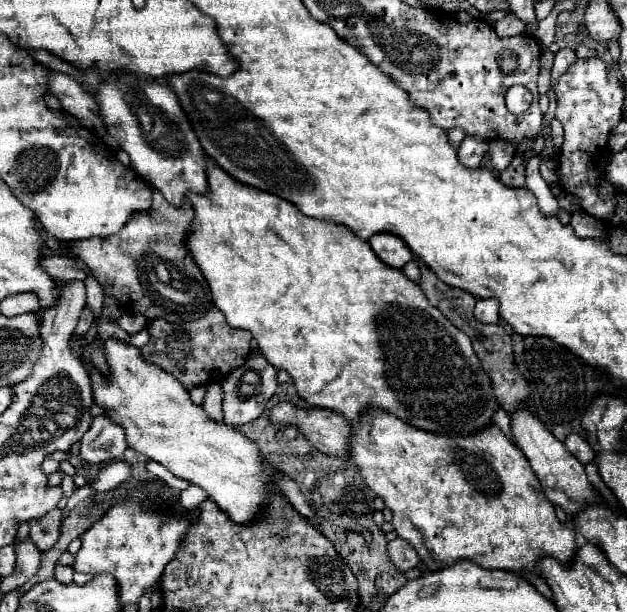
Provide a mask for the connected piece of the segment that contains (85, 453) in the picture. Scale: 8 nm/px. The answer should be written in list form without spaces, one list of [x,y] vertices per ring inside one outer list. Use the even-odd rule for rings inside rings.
[[[95,417],[91,429],[81,439],[79,455],[87,463],[105,463],[109,459],[123,457],[127,449],[125,431],[121,425],[115,425],[109,417]]]

